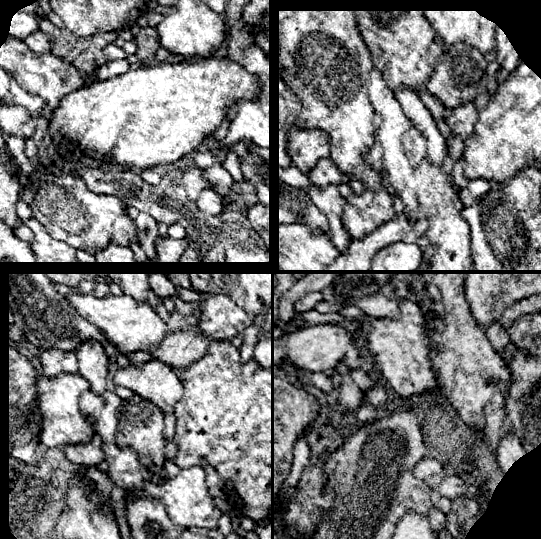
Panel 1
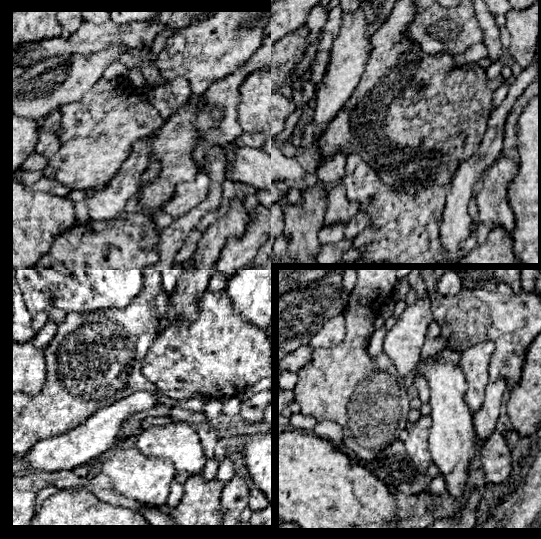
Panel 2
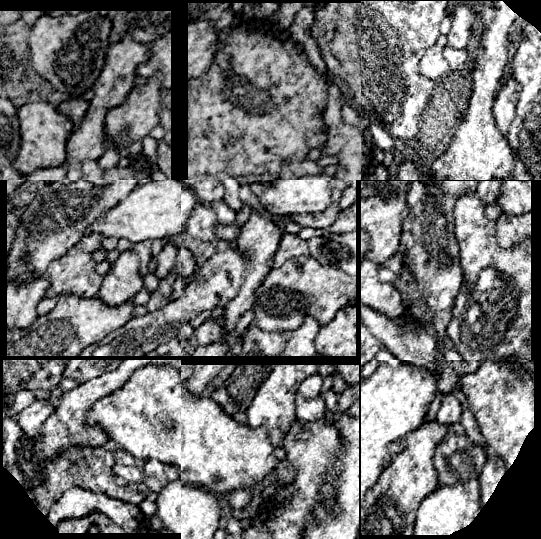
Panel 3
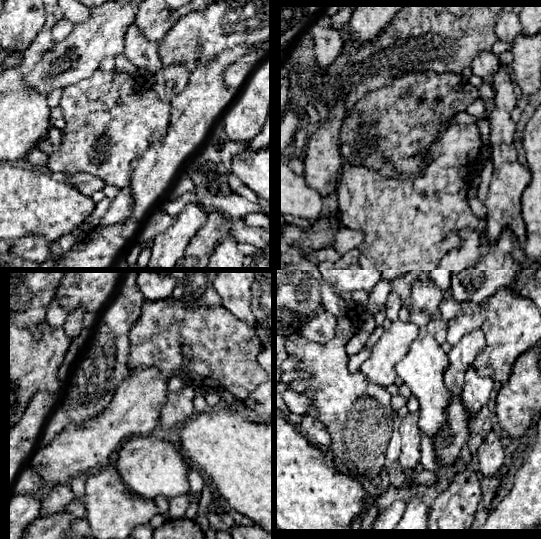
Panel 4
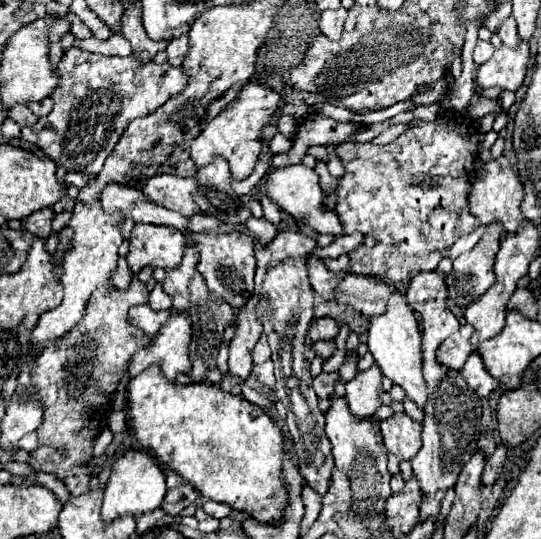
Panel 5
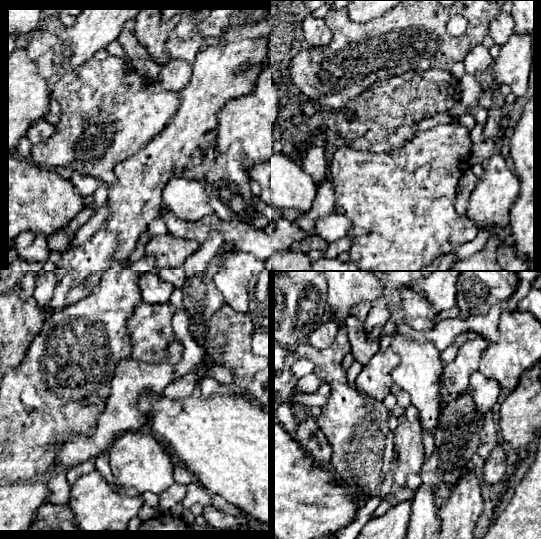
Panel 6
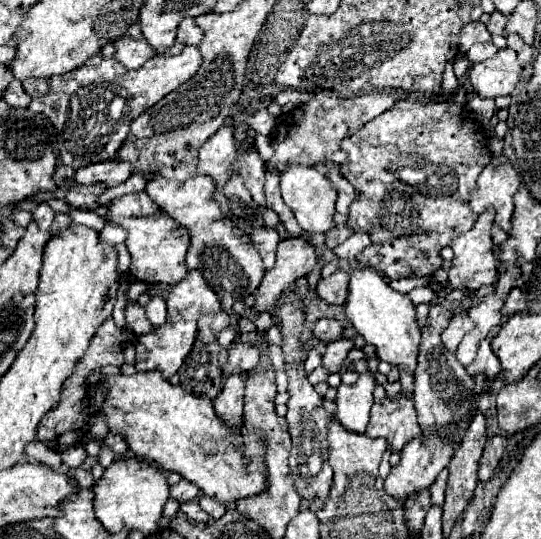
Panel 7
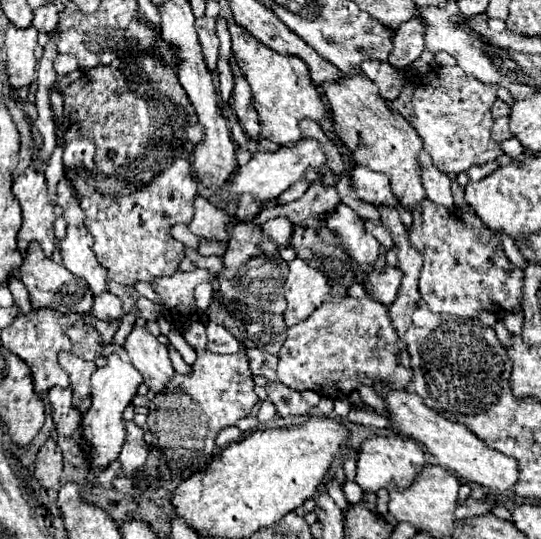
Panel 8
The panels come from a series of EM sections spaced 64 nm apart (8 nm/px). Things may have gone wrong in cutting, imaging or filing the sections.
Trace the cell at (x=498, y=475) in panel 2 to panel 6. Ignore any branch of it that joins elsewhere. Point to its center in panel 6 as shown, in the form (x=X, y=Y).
(x=495, y=468)

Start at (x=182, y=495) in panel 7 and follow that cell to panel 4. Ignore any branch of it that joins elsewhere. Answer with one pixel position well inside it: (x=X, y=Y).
(x=179, y=505)

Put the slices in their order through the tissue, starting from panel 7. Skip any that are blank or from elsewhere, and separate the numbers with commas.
7, 3, 5, 1, 6, 4, 8, 2

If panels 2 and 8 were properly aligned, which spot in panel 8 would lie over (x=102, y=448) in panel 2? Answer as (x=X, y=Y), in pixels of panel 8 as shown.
(x=452, y=465)

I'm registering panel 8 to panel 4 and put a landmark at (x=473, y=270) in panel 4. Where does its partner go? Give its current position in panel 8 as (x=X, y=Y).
(x=69, y=289)

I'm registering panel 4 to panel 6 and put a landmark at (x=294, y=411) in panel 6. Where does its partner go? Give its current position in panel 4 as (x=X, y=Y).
(x=291, y=398)

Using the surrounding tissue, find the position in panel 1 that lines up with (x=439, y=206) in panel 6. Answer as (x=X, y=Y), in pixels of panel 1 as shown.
(x=215, y=451)

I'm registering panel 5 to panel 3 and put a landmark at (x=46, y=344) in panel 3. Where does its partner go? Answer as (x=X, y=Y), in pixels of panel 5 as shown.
(x=364, y=496)

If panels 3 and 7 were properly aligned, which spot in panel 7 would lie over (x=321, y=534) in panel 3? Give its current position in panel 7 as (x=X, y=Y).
(x=37, y=395)

